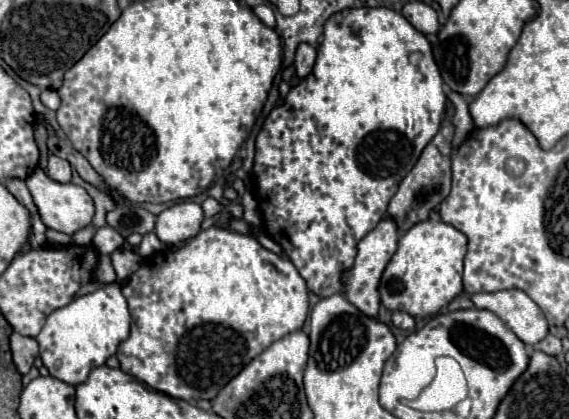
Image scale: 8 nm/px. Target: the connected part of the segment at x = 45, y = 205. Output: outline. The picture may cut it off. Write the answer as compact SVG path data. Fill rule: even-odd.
M40 167L26 179L26 185L32 193L32 201L38 209L38 215L42 219L42 223L46 225L46 229L56 229L62 233L76 233L78 229L86 227L88 223L92 223L94 217L94 203L90 199L90 195L86 193L86 189L74 185L74 183L58 183L52 181Z

